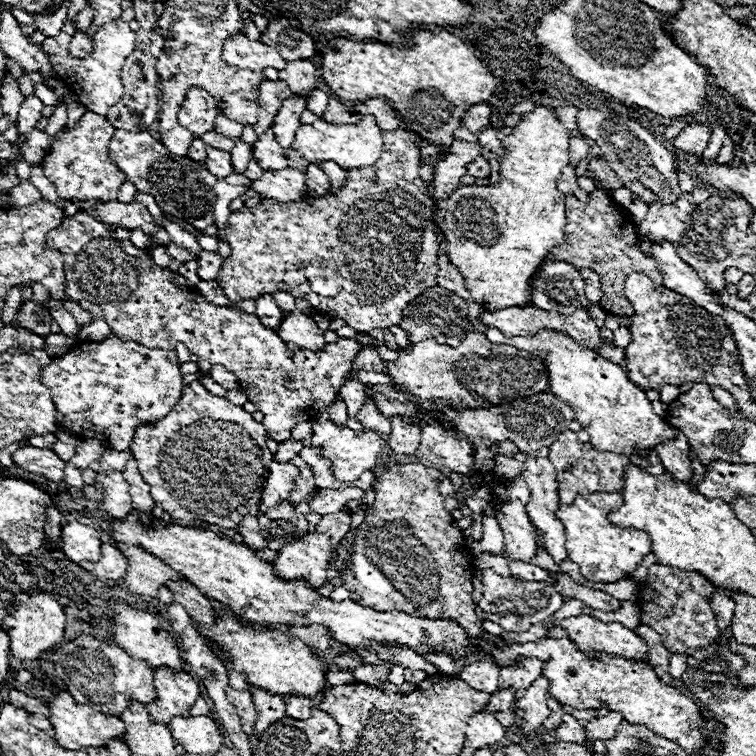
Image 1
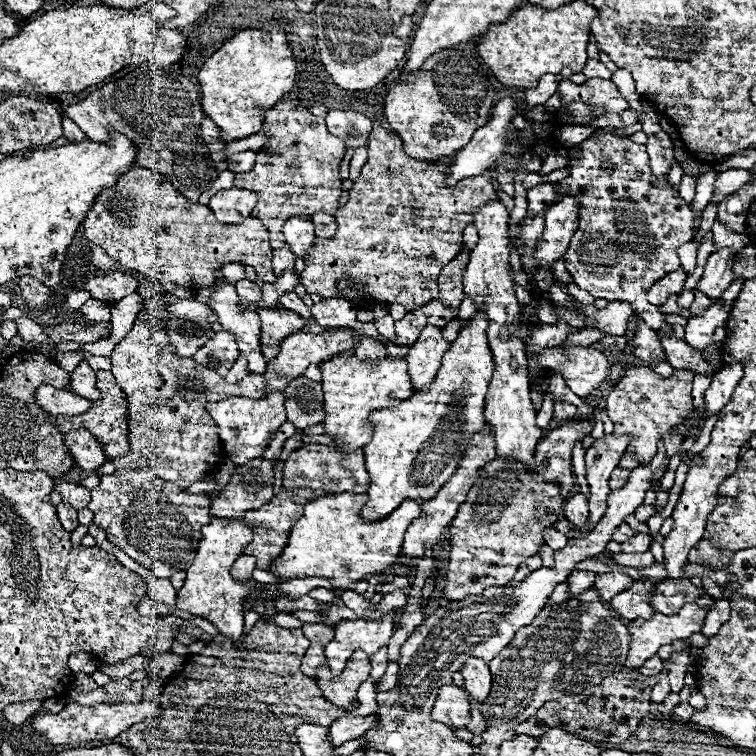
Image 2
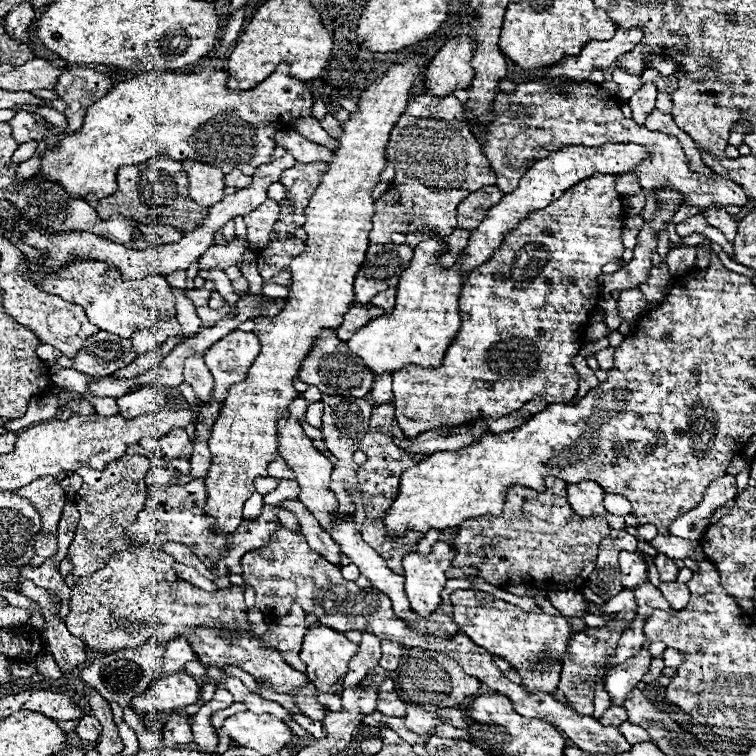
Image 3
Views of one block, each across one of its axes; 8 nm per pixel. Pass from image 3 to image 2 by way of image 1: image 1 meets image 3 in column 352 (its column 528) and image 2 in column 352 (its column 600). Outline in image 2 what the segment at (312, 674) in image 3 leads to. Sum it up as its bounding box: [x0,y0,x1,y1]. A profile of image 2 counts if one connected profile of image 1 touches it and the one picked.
[316,650,370,708]

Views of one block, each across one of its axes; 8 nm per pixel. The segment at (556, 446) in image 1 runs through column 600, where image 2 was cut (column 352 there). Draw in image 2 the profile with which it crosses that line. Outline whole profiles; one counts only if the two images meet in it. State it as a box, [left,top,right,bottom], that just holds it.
[242,444,368,570]

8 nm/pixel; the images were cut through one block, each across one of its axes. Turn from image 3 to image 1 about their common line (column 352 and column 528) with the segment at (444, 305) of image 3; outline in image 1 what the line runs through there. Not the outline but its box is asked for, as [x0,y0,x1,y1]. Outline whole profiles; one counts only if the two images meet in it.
[486,328,674,456]

